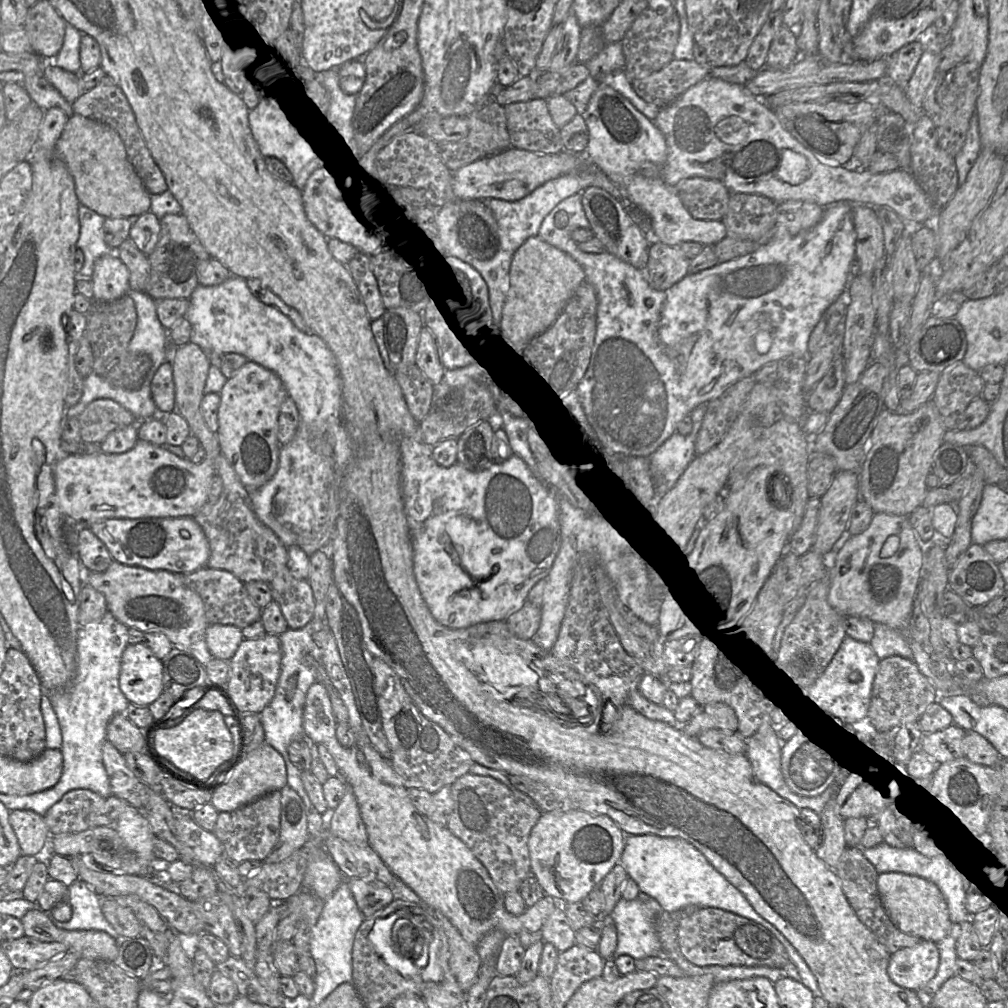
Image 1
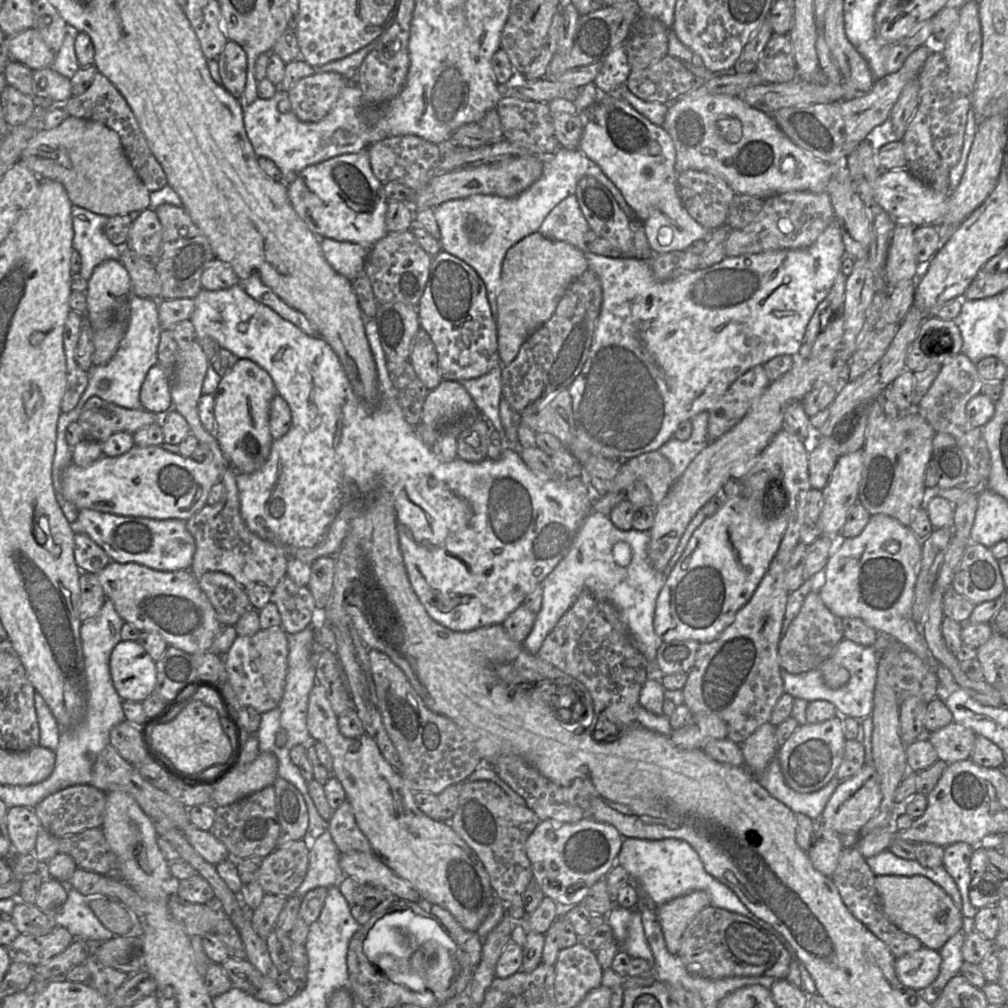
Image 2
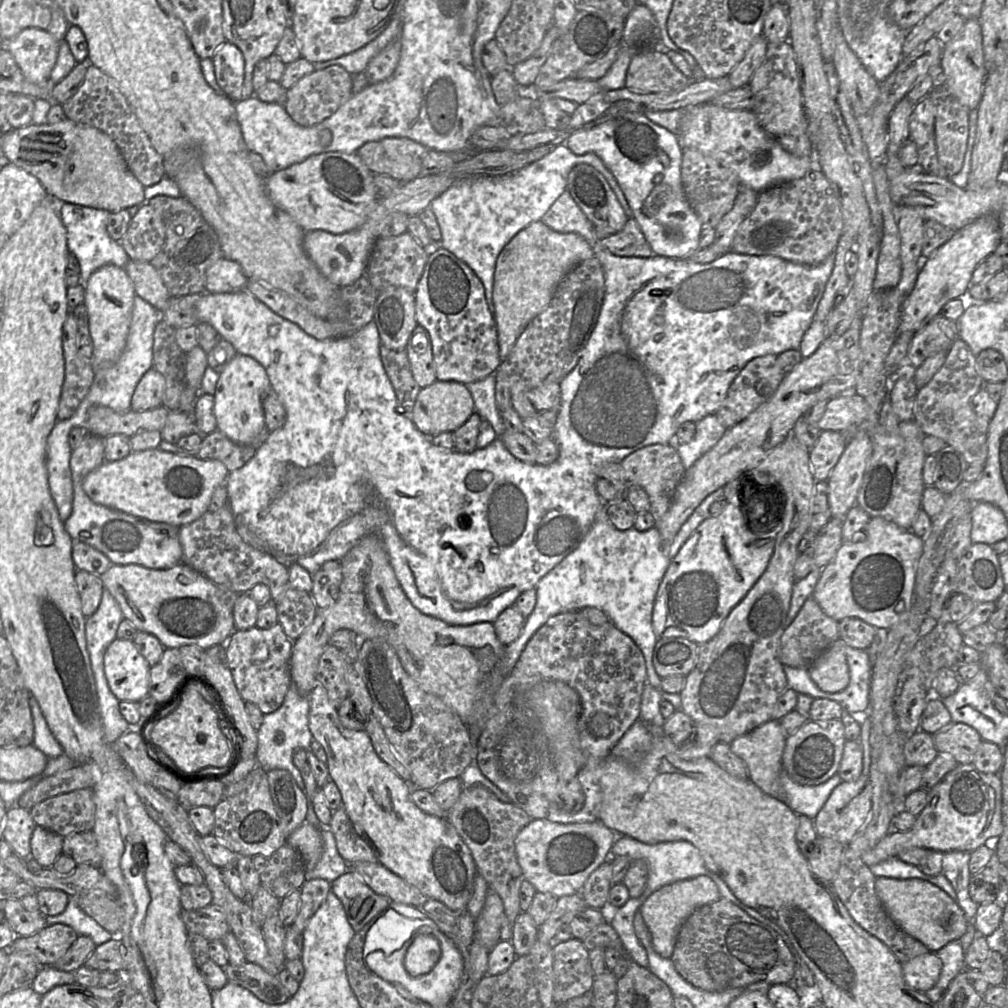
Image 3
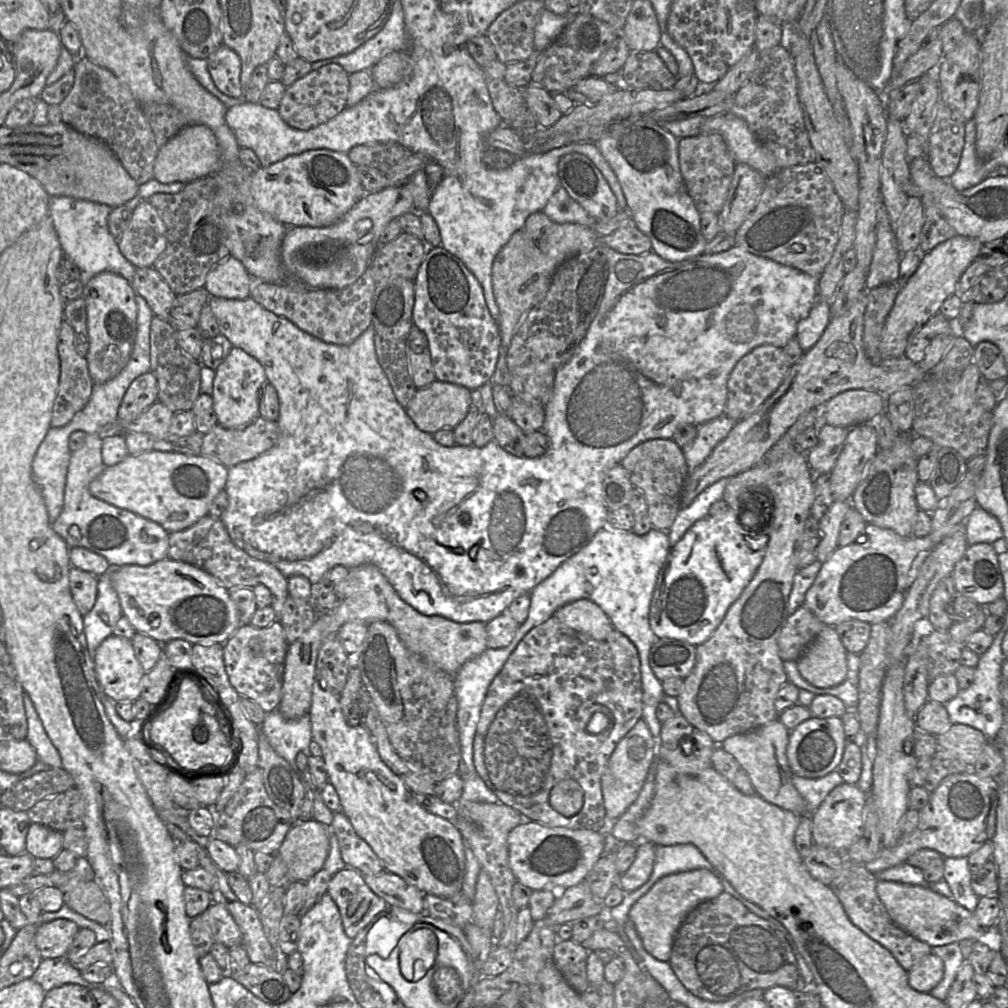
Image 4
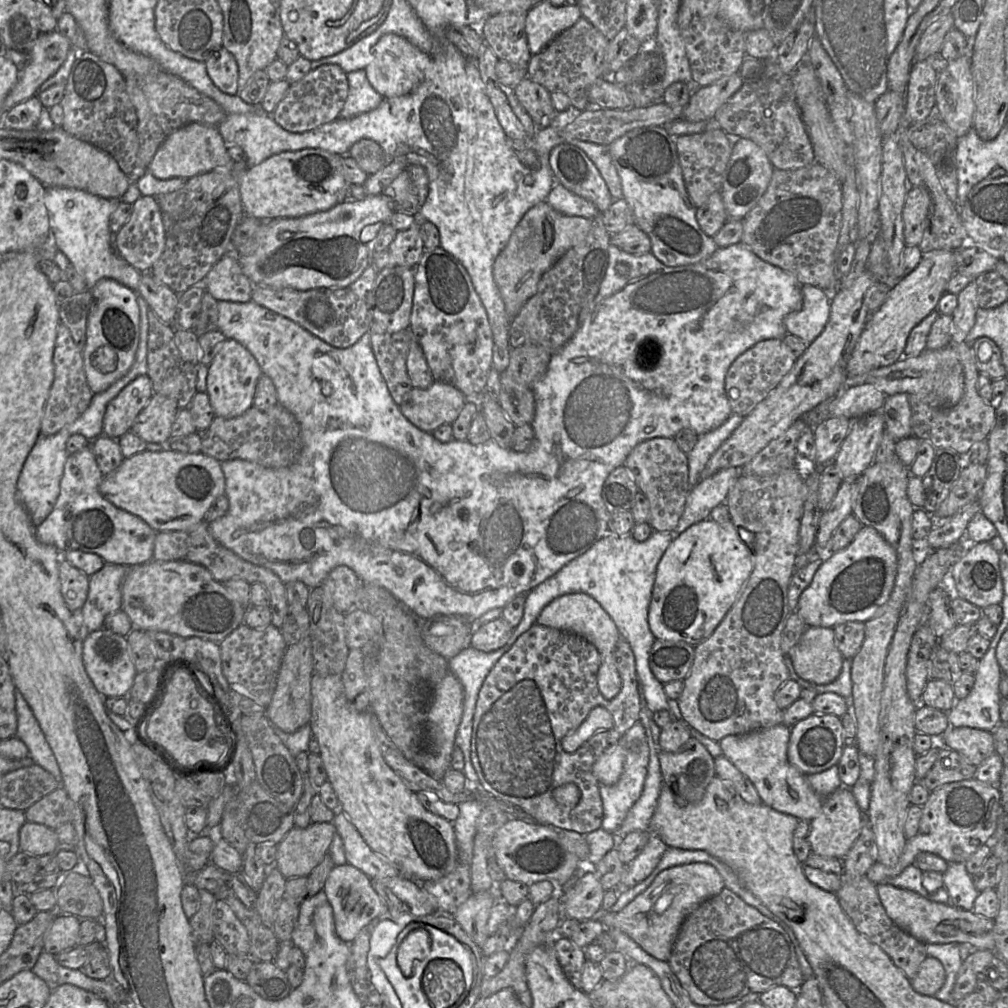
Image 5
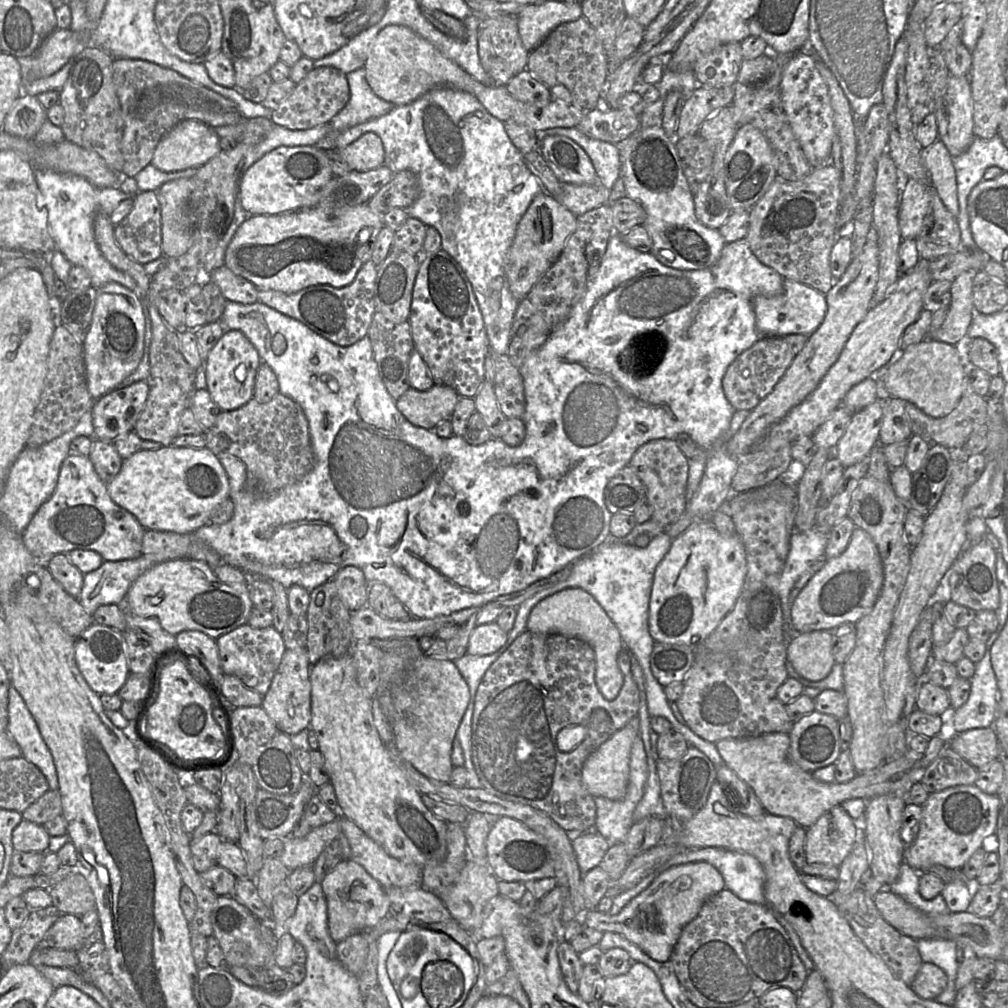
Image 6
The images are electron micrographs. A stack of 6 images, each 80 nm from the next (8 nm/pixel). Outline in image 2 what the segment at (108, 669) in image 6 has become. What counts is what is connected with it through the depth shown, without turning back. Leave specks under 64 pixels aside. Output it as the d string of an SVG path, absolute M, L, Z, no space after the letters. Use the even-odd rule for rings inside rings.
M121 640L109 661L113 685L124 701L142 703L156 685L156 662L137 641Z

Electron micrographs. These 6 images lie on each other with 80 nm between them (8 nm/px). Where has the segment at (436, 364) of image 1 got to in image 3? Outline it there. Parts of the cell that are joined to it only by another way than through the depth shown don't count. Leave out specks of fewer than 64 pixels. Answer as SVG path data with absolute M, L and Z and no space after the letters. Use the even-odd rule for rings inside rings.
M420 325L413 330L406 345L406 352L417 384L423 388L434 383L437 378L431 340L428 332Z

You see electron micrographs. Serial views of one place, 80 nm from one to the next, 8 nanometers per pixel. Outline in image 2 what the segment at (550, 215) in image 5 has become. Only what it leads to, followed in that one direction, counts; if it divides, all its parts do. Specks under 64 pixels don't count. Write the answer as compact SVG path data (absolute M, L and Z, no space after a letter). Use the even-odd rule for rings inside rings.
M538 231L528 234L507 251L501 268L496 318L498 354L502 366L510 364L527 338L551 318L569 285L587 269L588 262L579 249L567 242L545 237Z

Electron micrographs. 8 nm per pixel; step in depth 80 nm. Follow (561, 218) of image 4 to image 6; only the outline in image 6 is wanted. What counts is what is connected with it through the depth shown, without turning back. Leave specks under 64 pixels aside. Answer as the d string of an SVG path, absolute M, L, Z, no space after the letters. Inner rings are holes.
M562 183L560 193L553 195L574 215L580 216L609 202L610 190L602 183L595 185L574 185Z

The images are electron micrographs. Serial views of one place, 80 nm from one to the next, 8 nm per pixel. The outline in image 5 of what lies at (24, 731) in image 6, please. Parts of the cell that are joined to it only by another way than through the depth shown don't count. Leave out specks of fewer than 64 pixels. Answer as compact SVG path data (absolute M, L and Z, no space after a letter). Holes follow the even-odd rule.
M16 689L15 704L17 731L15 737L21 739L29 750L34 763L51 773L61 784L61 772L55 755L35 718L28 702Z

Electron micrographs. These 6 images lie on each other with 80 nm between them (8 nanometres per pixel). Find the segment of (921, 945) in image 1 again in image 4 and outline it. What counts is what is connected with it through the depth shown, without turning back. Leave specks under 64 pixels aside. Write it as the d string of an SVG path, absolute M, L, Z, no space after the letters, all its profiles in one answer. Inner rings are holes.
M930 953L908 971L908 983L916 991L930 993L940 983L943 976L942 959Z

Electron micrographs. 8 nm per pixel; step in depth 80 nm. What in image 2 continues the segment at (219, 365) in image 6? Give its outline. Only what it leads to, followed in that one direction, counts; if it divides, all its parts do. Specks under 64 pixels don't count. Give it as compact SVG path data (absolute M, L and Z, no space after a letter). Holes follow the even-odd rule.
M239 359L221 378L214 394L214 435L223 456L237 473L253 473L260 469L269 457L273 442L269 429L269 412L270 403L276 394L271 376L250 359Z

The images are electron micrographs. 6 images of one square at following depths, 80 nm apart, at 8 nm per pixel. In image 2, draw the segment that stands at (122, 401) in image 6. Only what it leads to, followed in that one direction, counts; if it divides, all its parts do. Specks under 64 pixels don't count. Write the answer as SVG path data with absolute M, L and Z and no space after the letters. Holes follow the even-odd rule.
M159 365L151 367L140 389L141 407L163 417L172 409L168 373Z

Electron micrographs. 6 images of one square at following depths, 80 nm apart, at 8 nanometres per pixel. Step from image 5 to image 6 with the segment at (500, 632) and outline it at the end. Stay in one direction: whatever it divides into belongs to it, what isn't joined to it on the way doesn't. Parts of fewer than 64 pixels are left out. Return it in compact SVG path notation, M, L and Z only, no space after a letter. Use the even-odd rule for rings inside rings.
M495 622L477 625L470 635L466 653L473 656L493 654L506 643L507 639L508 633Z

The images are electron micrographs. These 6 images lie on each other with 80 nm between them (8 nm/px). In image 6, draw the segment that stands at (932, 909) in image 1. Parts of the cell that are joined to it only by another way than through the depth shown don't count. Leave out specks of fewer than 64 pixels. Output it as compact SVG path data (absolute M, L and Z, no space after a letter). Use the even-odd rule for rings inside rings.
M889 888L880 890L875 895L874 902L882 917L891 926L915 940L929 938L948 939L955 941L956 944L971 946L978 958L988 958L996 961L1003 956L1002 931L998 922L991 918L979 917L971 911L948 912L937 915L927 914L906 902Z

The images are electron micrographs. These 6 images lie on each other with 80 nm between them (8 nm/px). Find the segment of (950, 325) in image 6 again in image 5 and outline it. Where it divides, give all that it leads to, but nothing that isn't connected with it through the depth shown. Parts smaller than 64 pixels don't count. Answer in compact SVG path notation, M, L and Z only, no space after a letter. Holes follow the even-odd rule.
M973 281L957 294L958 305L952 314L952 344L965 342L967 335L975 324L976 313L979 308L976 289L977 285Z

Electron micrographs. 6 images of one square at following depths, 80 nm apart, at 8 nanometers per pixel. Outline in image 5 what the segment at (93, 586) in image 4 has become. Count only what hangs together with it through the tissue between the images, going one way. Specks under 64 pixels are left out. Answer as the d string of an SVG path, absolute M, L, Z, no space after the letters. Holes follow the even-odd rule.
M62 558L59 578L61 593L68 608L79 614L88 597L89 576Z

